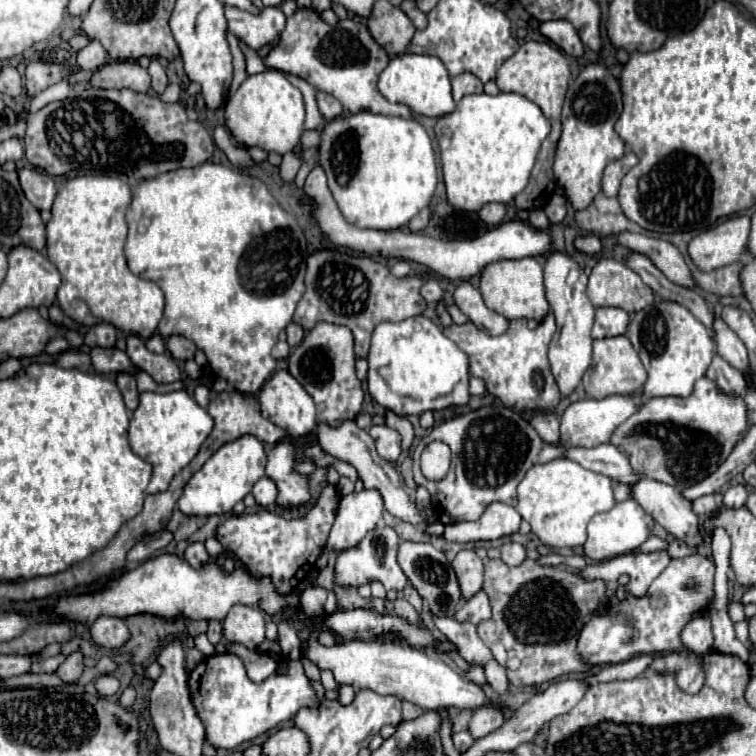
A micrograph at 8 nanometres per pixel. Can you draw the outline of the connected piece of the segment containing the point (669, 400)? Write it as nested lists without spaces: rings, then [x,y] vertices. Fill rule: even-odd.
[[[699,379],[689,397],[653,397],[623,421],[609,443],[629,455],[631,465],[647,479],[691,487],[711,475],[747,433],[747,407],[739,395],[719,393],[709,379]],[[721,451],[721,457],[719,457]]]

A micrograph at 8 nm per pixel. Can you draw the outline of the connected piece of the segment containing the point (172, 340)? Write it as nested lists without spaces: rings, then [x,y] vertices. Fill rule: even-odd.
[[[171,335],[167,339],[167,349],[173,355],[173,359],[179,361],[179,363],[183,363],[187,359],[193,359],[193,355],[197,351],[195,343],[191,343],[187,337],[181,337],[181,335]]]

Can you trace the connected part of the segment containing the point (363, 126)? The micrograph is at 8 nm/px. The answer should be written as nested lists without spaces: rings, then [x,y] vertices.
[[[361,111],[349,117],[337,117],[325,125],[323,141],[319,147],[319,163],[327,173],[329,189],[339,205],[339,211],[349,223],[361,229],[393,231],[407,225],[421,209],[431,203],[431,197],[437,187],[437,167],[431,143],[437,143],[437,140],[428,132],[432,130],[432,125],[435,126],[437,119],[428,118],[428,121],[427,130],[417,117],[403,119]]]

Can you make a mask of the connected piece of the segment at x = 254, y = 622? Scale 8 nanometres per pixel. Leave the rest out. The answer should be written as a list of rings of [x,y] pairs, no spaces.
[[[235,605],[223,621],[223,637],[227,643],[241,643],[257,649],[265,641],[265,619],[255,607]]]

